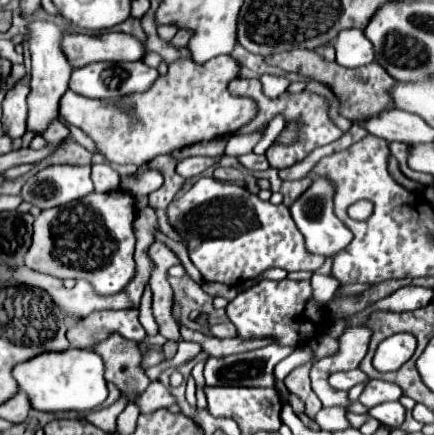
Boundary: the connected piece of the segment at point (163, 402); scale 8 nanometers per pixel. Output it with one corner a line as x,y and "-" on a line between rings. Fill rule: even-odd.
151,382
135,404
139,406
141,414
147,414
147,412
155,412
157,408
167,408
175,404
175,398
169,394
167,386
163,386
161,382

